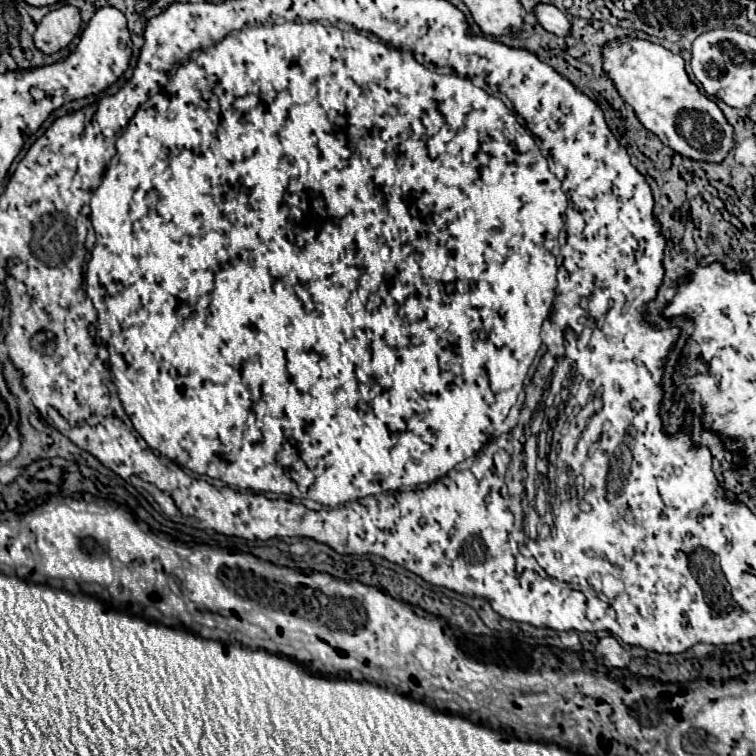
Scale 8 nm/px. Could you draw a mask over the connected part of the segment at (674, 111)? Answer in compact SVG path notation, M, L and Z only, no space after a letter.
M618 37L606 41L602 45L602 53L604 71L624 103L634 109L638 121L664 145L696 161L720 163L728 155L728 151L734 147L734 131L718 105L704 97L690 81L680 55L640 37Z

